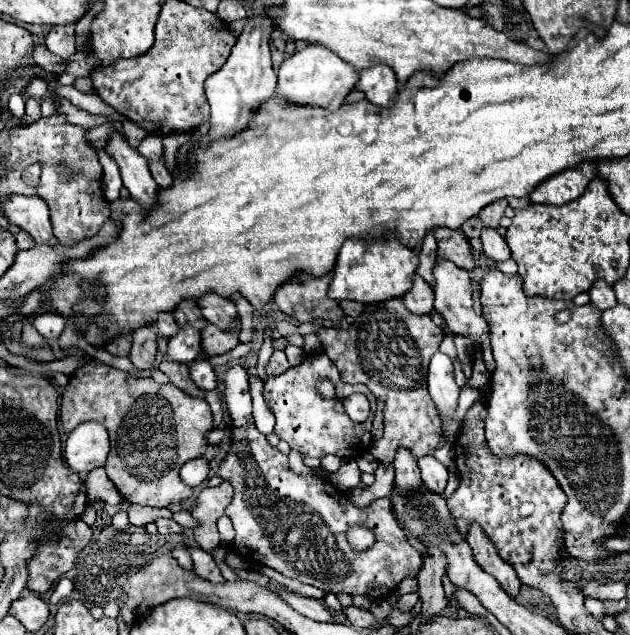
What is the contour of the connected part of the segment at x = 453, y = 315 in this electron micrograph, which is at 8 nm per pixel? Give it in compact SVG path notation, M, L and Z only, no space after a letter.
M439 259L433 267L433 279L435 279L435 285L433 285L433 293L435 293L435 311L441 313L441 317L445 319L447 327L453 331L453 333L459 333L459 335L465 335L469 339L473 339L475 343L481 343L483 347L483 360L489 373L495 369L495 361L491 357L491 345L489 339L489 327L487 327L487 321L483 319L483 315L475 313L473 311L473 301L471 301L471 281L469 281L469 271L465 269L459 269L455 263L447 261L447 259Z

